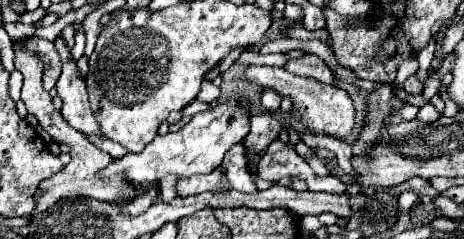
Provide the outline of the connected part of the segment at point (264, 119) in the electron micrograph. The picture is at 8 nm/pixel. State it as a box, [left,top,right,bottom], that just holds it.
[242,114,284,168]

